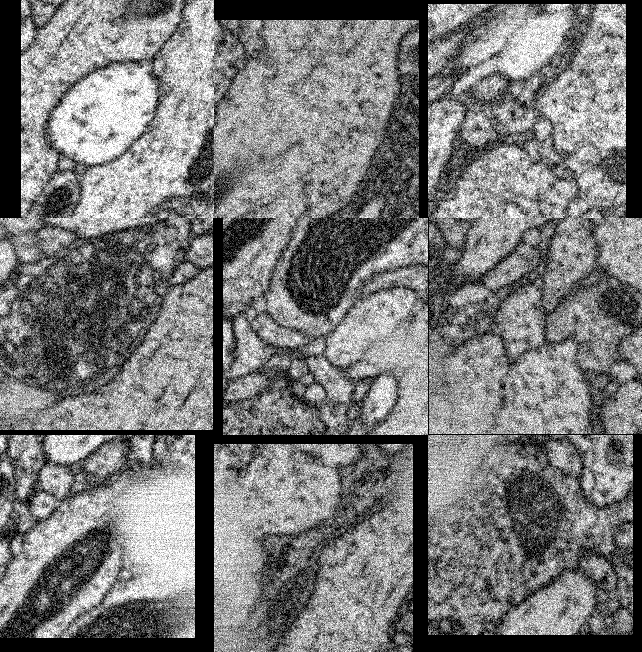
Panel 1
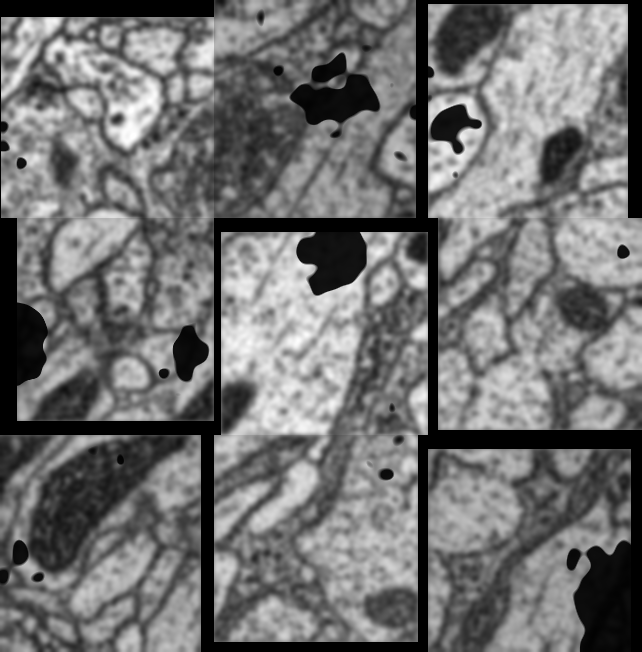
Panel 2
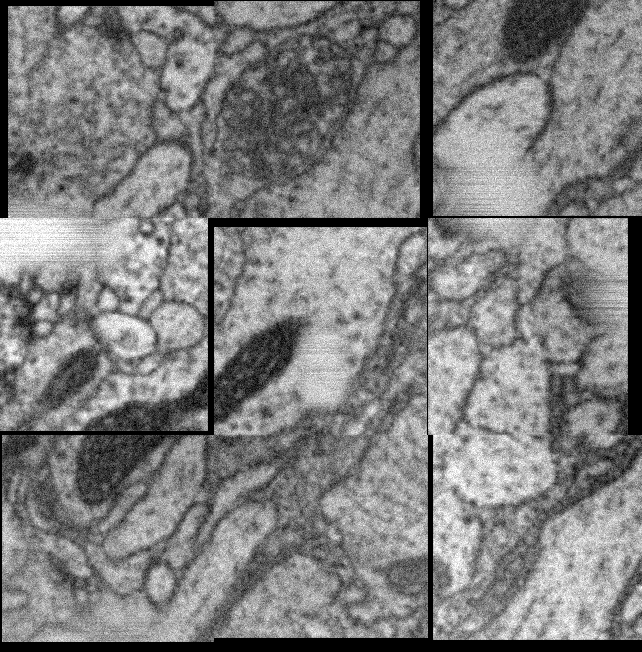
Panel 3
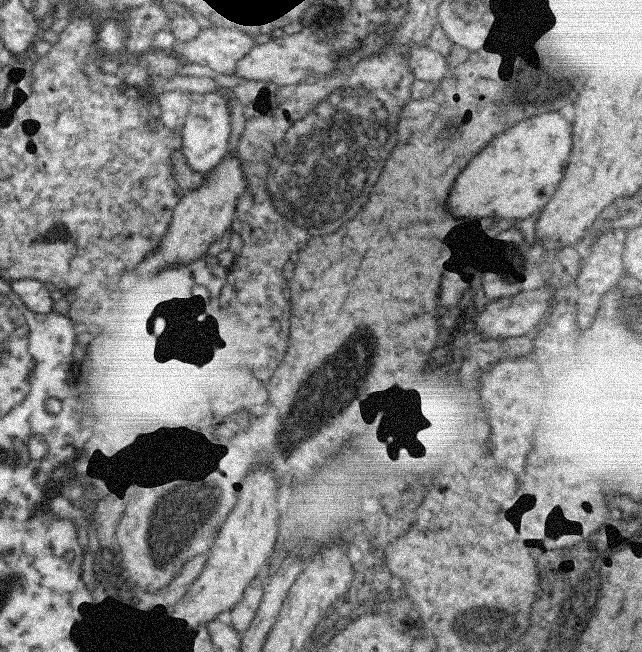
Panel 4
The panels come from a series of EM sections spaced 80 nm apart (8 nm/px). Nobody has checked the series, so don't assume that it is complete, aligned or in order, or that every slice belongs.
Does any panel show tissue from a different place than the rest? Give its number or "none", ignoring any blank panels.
none

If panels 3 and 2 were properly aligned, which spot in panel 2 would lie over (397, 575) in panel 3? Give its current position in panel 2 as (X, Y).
(367, 604)

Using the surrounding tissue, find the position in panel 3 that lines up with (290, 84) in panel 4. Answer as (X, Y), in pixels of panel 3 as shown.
(251, 32)

